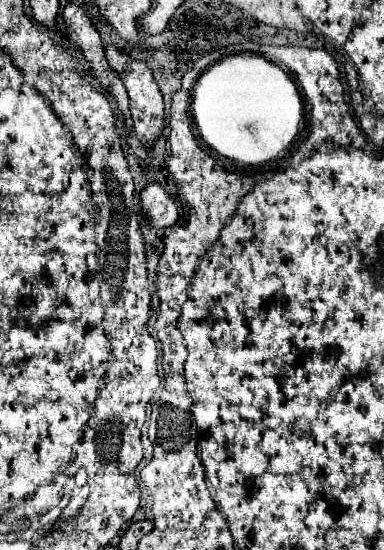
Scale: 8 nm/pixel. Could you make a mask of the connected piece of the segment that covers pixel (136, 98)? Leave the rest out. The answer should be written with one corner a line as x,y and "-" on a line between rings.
114,46
106,48
106,58
108,58
108,64
112,66
112,70
122,80
122,84
124,84
128,96
130,96
130,112
132,112
134,132
136,132
138,140
146,148
152,148
152,144
160,138
162,128
164,128
164,102
162,102
162,94
158,90
158,84
156,84
156,80
152,76
152,70
144,62
132,60
130,56
126,56
120,50
116,50

